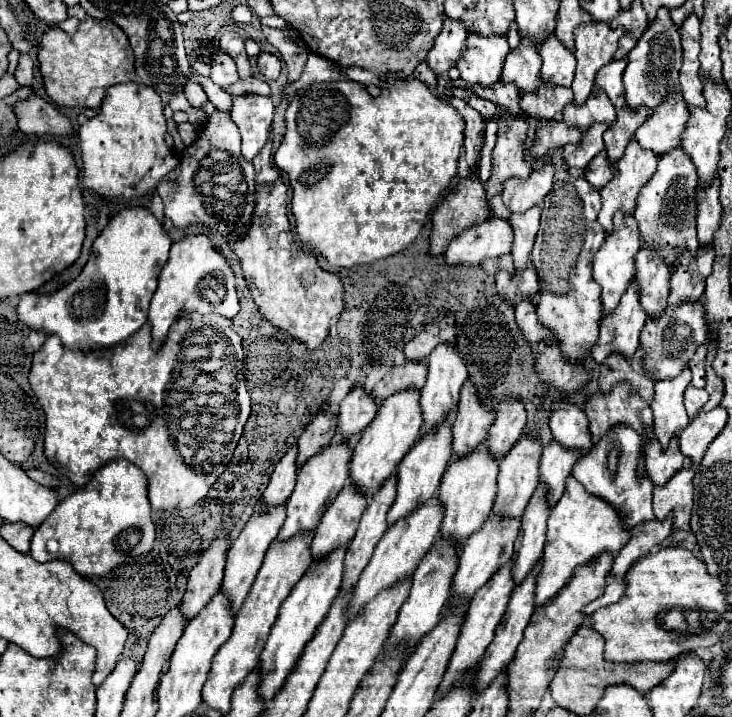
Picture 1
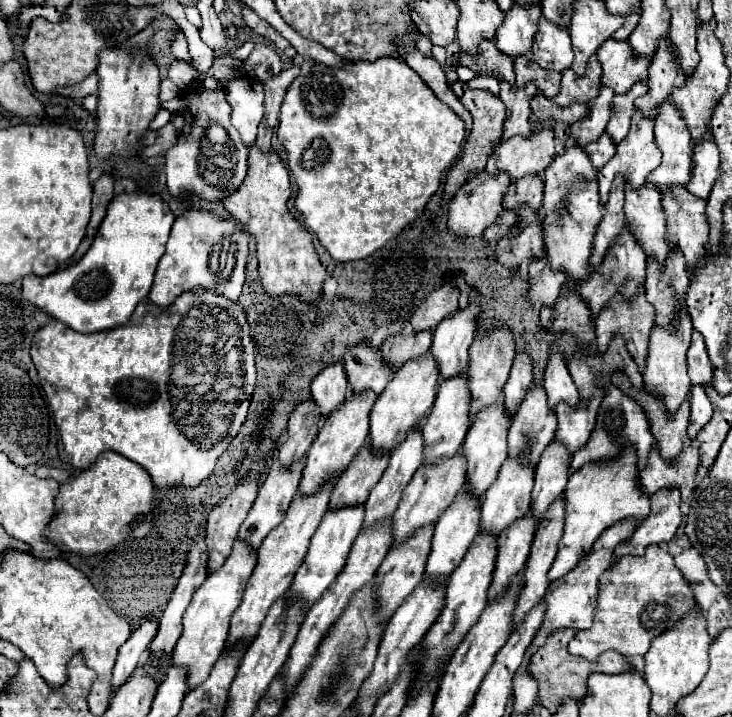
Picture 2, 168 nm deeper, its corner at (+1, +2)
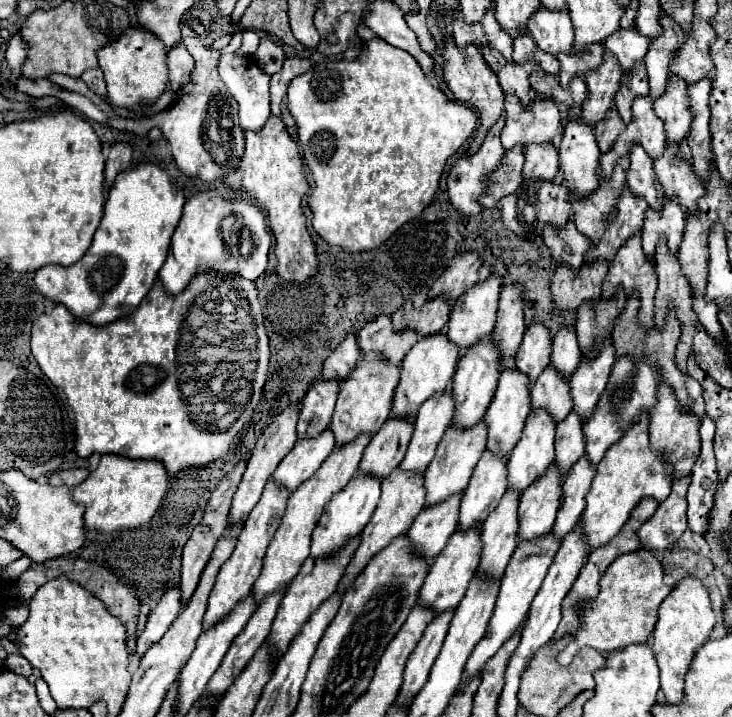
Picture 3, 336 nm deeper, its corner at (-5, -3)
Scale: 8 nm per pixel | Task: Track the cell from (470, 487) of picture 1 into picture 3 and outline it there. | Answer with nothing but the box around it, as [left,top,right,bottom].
[485,368,531,456]

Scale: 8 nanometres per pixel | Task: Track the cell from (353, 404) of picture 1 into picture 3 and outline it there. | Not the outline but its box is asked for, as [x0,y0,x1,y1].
[359,314,419,366]

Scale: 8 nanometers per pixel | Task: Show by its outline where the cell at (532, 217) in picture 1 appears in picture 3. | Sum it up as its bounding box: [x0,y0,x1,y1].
[523,142,559,180]

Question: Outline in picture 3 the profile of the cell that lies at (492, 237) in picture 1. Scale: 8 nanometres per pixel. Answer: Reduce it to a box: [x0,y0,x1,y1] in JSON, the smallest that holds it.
[447,114,505,214]

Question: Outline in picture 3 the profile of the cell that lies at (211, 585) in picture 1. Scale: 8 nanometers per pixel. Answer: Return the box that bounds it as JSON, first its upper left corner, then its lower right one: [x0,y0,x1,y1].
[229,402,301,524]

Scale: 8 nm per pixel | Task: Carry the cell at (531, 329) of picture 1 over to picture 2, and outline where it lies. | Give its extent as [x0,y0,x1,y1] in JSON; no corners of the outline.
[529,259,565,307]

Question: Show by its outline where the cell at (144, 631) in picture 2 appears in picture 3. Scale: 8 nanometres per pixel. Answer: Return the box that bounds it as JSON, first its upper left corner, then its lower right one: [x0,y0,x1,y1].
[135,586,181,658]

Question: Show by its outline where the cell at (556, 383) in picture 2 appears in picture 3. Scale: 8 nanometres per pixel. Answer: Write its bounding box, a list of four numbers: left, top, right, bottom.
[551,326,581,378]

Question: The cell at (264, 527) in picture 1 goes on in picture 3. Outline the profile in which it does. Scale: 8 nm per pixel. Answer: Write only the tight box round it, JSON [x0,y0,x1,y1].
[273,428,335,492]

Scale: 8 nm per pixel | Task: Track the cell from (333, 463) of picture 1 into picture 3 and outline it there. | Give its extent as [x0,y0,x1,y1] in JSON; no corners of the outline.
[331,352,399,444]

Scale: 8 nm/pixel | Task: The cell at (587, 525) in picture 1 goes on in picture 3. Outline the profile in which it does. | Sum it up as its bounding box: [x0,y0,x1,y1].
[583,410,673,548]

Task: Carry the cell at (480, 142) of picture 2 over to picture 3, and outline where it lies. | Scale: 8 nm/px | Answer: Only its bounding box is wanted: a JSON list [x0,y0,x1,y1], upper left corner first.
[437,18,503,152]

